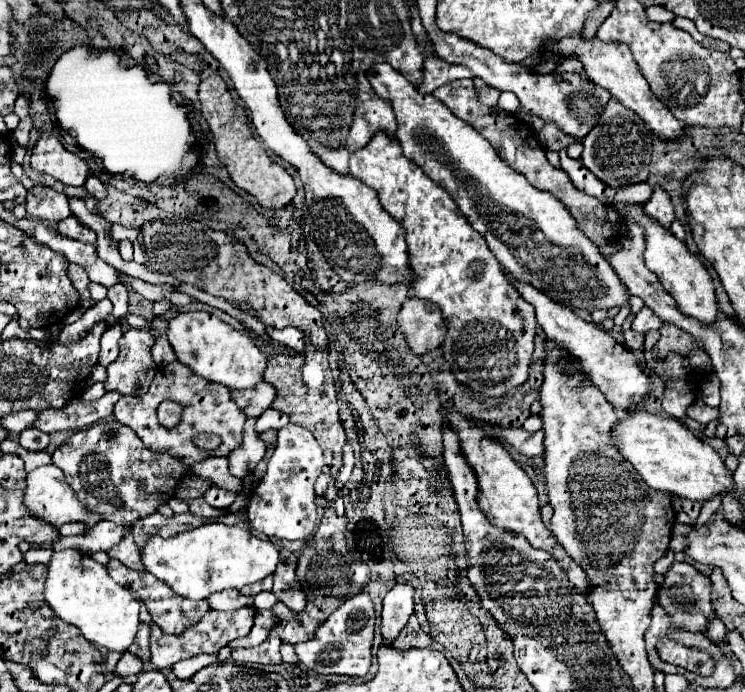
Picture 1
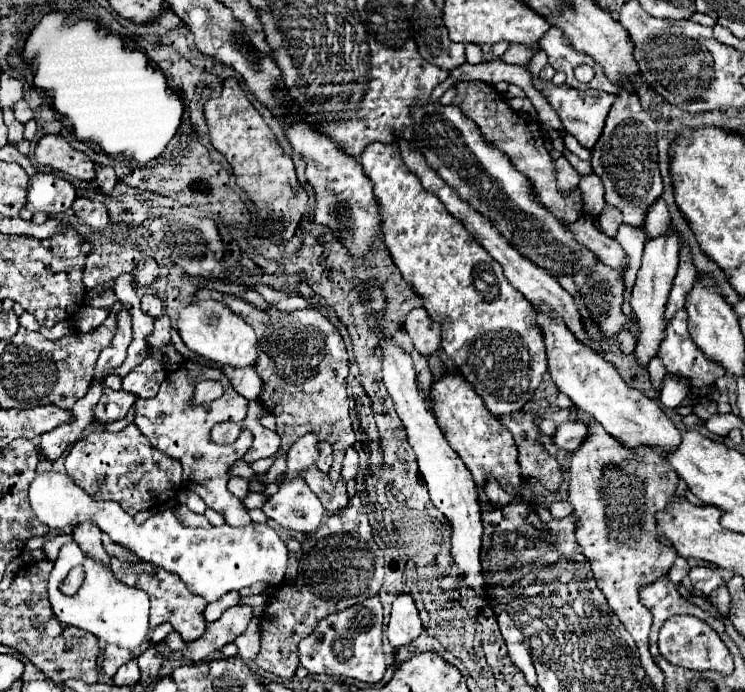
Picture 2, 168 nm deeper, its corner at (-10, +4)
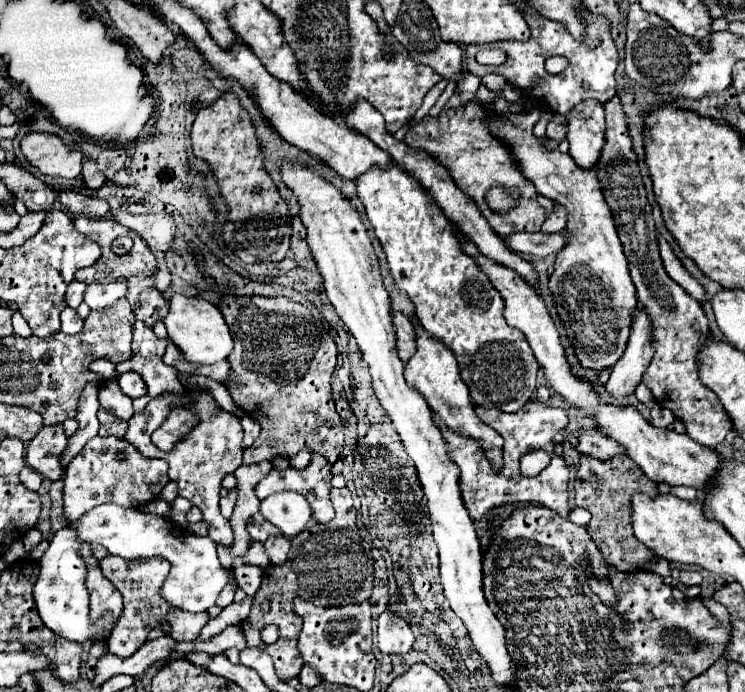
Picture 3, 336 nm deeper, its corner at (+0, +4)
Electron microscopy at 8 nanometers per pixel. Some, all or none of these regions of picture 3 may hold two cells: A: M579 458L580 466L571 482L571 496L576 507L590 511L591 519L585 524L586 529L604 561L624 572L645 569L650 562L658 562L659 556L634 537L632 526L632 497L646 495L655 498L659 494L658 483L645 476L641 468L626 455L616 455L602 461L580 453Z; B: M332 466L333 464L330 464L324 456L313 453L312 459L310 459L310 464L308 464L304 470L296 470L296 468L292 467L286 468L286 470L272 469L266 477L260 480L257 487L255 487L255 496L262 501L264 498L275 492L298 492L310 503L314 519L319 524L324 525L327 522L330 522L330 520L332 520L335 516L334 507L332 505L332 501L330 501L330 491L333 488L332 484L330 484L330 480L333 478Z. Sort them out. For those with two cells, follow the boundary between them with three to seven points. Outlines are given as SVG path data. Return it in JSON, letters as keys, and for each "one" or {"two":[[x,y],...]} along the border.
{"A":"one","B":"one"}

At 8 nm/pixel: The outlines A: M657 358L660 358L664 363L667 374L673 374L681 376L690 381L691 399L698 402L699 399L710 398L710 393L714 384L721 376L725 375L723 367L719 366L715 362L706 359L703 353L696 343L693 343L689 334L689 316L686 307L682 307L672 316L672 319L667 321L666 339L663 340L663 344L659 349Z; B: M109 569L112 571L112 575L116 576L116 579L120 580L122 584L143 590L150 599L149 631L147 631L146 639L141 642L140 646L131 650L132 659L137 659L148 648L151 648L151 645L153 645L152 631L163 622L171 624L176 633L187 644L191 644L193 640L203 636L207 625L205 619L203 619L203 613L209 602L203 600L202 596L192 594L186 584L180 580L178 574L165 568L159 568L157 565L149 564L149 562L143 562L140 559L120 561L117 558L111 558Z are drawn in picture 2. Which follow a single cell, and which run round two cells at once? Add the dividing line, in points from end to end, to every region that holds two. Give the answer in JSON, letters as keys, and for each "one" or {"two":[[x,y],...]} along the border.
{"A":"one","B":"one"}

